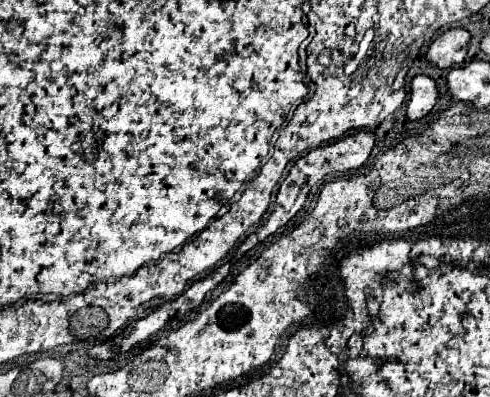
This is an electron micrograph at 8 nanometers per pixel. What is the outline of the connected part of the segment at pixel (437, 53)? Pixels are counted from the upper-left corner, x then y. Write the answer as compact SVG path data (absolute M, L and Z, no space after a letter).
M453 28L443 32L435 38L435 42L429 46L425 58L427 62L435 64L437 68L455 68L459 66L467 56L467 42L469 32L463 28Z

